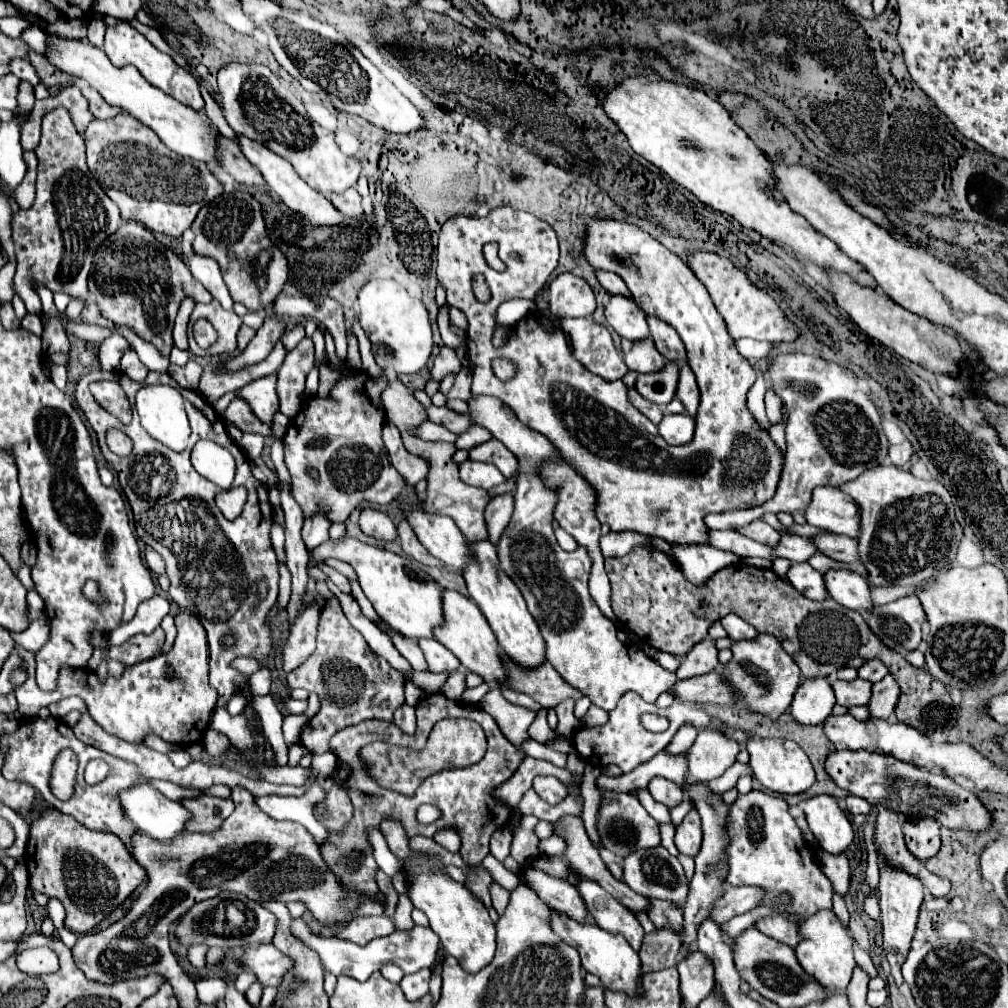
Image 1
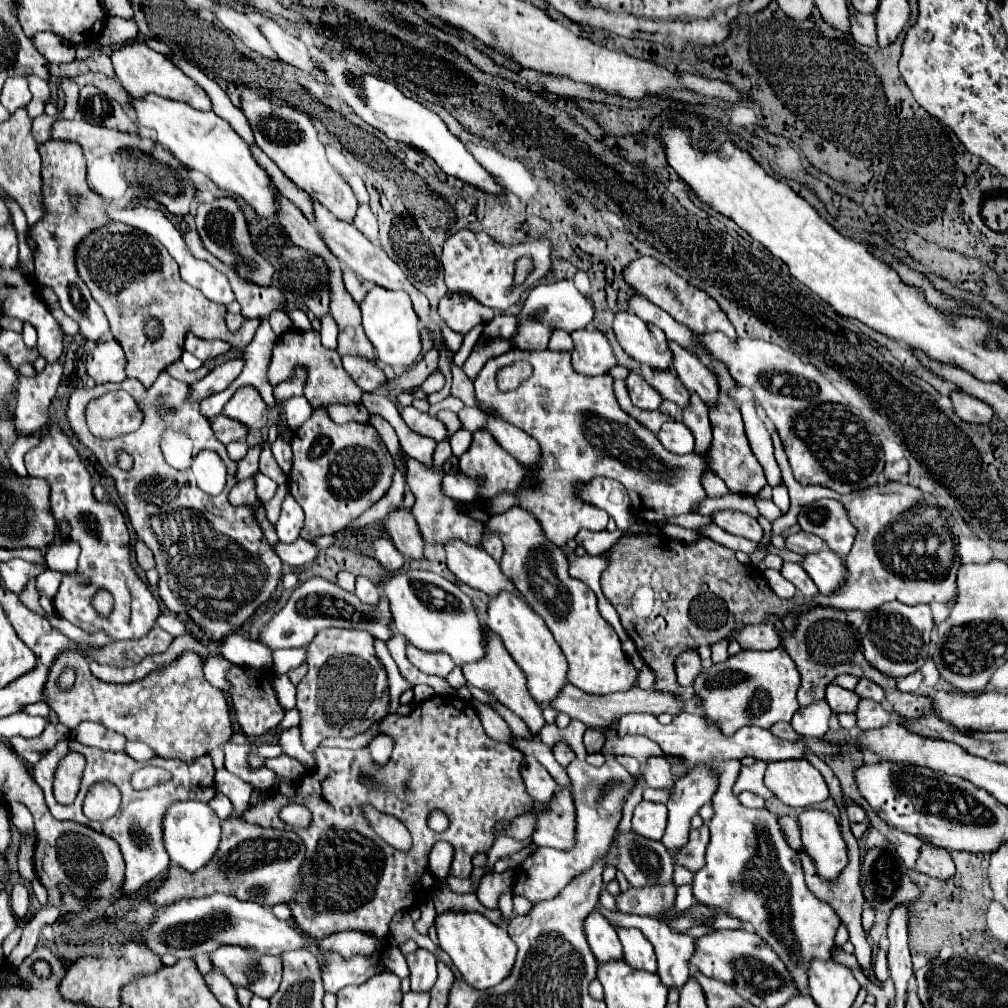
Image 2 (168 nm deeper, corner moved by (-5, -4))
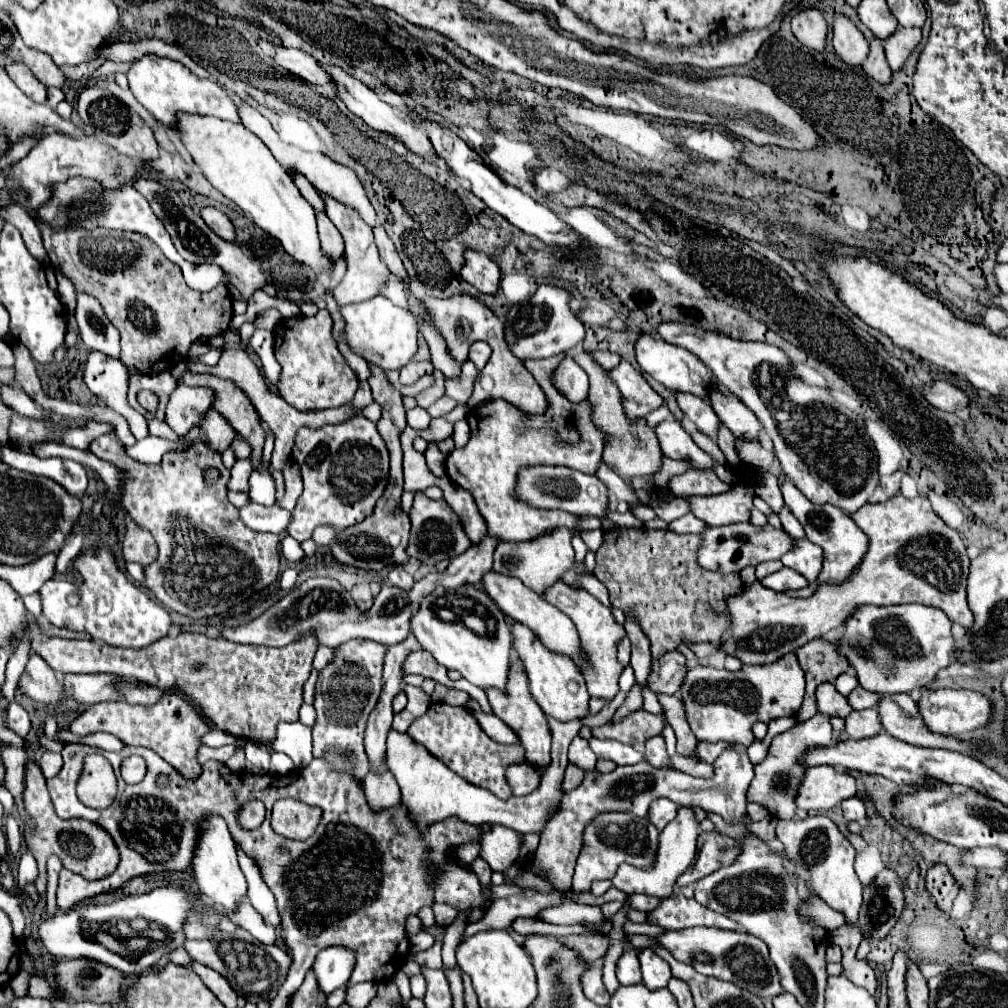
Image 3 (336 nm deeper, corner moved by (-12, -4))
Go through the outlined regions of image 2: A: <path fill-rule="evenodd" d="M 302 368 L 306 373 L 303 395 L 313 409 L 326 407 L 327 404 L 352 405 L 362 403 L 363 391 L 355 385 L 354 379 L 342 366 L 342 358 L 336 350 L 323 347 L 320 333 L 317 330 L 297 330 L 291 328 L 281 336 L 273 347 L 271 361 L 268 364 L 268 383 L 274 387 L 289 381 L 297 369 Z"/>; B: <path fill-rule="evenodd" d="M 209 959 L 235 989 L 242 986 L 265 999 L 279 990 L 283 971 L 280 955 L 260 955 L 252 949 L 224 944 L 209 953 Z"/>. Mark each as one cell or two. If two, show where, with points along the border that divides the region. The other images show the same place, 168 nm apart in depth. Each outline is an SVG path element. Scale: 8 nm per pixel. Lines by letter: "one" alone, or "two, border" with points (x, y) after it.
A: one
B: one

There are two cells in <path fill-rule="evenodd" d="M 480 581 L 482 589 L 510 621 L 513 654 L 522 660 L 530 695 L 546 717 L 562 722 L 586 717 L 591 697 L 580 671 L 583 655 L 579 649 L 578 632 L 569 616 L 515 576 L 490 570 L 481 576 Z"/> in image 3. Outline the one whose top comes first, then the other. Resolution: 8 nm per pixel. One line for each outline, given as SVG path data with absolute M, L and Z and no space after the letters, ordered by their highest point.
M490 570L481 576L480 581L482 582L482 589L485 590L488 597L498 605L498 608L502 610L502 613L504 613L509 621L513 620L525 624L537 634L540 641L543 642L546 647L554 650L554 652L570 656L577 667L581 667L583 655L579 649L579 636L569 616L566 616L552 604L549 604L543 595L537 594L534 590L528 588L528 586L525 586L524 583L515 576Z
M510 620L509 627L513 637L513 654L522 660L528 675L530 695L542 708L546 717L562 722L586 717L591 697L580 668L574 660L571 660L570 656L550 650L525 624Z

